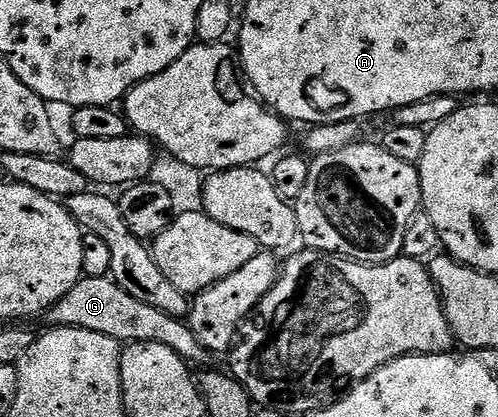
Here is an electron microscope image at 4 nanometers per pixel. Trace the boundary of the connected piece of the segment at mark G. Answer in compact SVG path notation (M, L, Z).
M81 277L52 307L45 312L46 326L76 327L77 329L93 329L93 333L105 333L105 337L115 339L120 345L129 343L156 343L173 349L188 364L200 363L200 368L212 366L213 356L205 345L193 337L193 329L189 329L186 321L177 317L169 317L169 313L161 313L161 309L153 309L142 301L136 301L130 293L125 293L121 285L108 277Z

